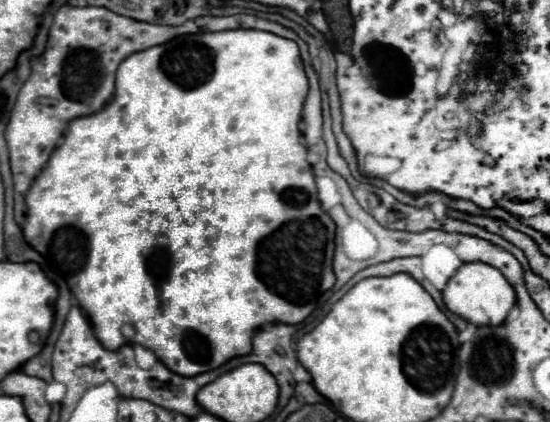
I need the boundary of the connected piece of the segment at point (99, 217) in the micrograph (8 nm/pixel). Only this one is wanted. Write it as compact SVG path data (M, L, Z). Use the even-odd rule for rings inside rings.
M229 29L229 31L209 31L209 33L193 33L193 35L181 35L175 37L163 45L155 45L149 47L145 51L137 51L133 55L129 55L127 59L121 61L119 69L117 69L117 77L115 77L115 93L111 97L111 101L97 113L85 115L85 117L77 117L69 121L67 133L63 143L53 151L53 155L47 161L47 167L43 169L39 181L35 179L33 187L27 191L25 195L25 203L27 203L27 221L23 227L23 235L27 239L27 243L31 243L39 253L43 253L51 265L57 265L61 275L65 277L69 289L75 293L79 305L85 309L85 313L89 315L89 321L93 323L95 335L97 339L101 339L103 347L109 347L113 351L113 347L121 347L125 343L129 345L143 345L147 349L151 349L159 361L163 361L173 373L185 375L185 377L193 377L205 371L211 371L219 365L223 365L227 359L237 357L237 355L247 355L251 353L251 337L255 333L255 329L259 329L263 323L301 323L317 305L317 299L329 291L335 285L335 275L333 275L333 253L335 253L335 223L329 217L327 211L321 209L321 203L317 199L317 187L315 187L315 175L313 175L313 167L307 161L307 147L303 143L303 135L299 131L299 121L301 121L301 111L303 111L303 103L309 91L309 81L303 69L303 61L299 55L299 47L295 41L279 37L275 33L269 31L257 31L257 29Z

